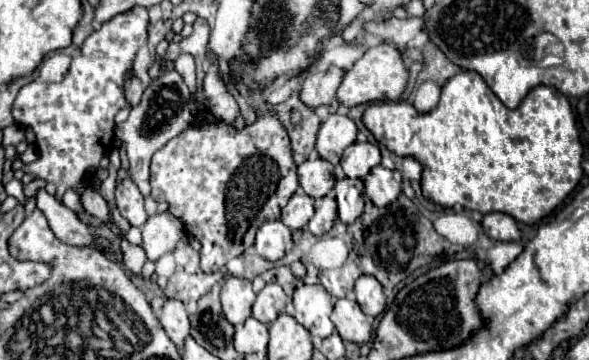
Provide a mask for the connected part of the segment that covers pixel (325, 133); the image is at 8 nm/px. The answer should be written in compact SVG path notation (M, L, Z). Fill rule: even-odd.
M330 114L328 120L320 126L316 150L320 158L328 160L330 164L338 164L342 152L356 142L356 124L346 114Z

